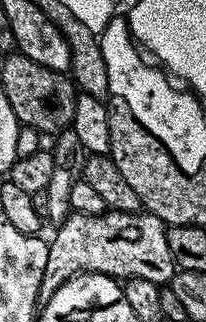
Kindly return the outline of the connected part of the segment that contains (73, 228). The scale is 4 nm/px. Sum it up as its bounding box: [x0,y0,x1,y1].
[38,211,175,305]

